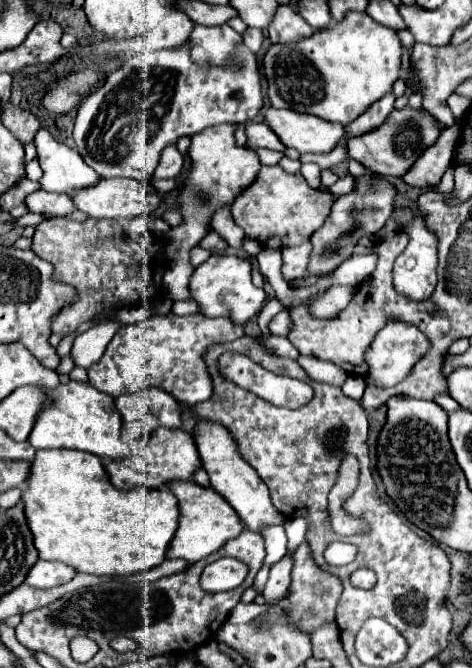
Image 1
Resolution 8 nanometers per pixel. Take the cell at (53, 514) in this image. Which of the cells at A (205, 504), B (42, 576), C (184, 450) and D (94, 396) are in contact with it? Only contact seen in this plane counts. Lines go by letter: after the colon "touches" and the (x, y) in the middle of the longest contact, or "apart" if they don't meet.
A: touches (178, 520)
B: touches (60, 561)
C: touches (132, 488)
D: touches (73, 449)

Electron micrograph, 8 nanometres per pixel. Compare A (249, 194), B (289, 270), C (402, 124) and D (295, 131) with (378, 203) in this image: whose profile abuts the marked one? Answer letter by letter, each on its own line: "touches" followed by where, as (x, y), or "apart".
A: touches (322, 222)
B: touches (309, 257)
C: touches (376, 175)
D: apart

